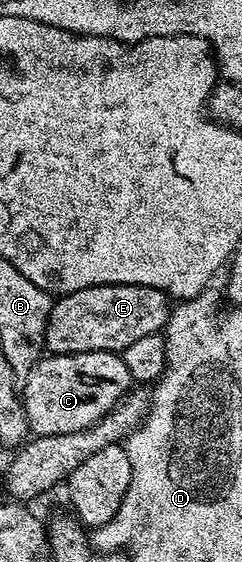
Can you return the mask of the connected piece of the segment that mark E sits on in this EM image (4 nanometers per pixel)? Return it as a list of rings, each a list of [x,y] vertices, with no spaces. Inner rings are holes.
[[[89,284],[86,288],[74,287],[58,295],[45,326],[45,348],[55,356],[74,356],[84,352],[121,353],[131,342],[147,338],[147,334],[158,334],[169,322],[171,297],[163,290],[142,284]]]

